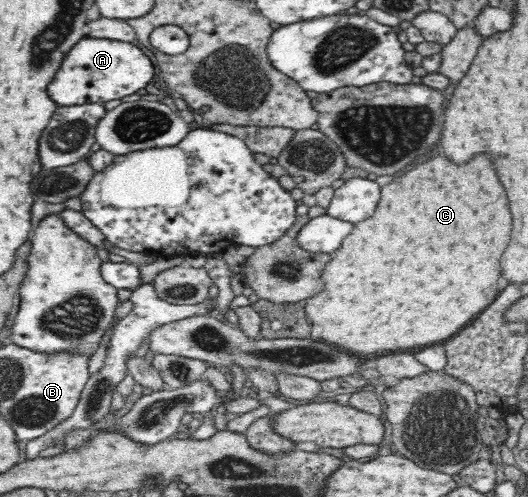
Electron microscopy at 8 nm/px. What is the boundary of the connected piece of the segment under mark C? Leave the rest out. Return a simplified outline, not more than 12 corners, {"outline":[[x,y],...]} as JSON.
{"outline":[[486,155],[384,185],[306,301],[377,358],[498,293],[512,215]]}

